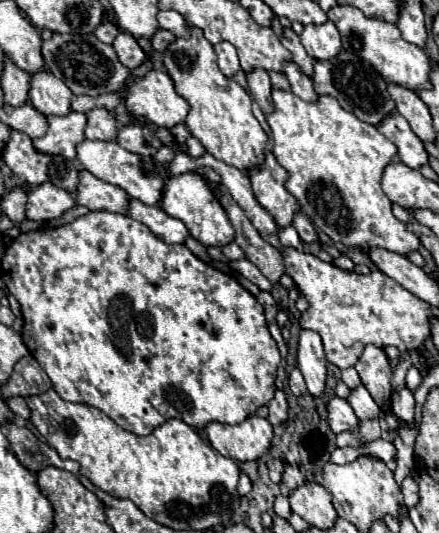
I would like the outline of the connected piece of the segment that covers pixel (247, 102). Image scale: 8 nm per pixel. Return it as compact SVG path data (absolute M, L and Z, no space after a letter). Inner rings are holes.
M191 27L189 39L175 39L163 53L163 65L175 83L175 91L191 105L185 125L203 143L205 151L245 175L259 169L265 161L269 137L251 113L251 97L247 91L219 71L213 45L203 37L201 29Z

